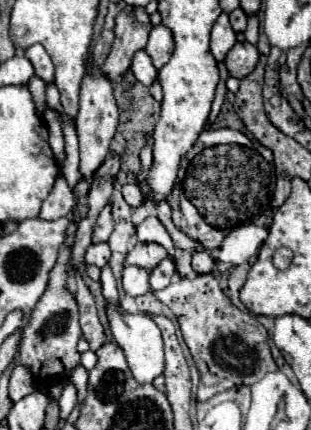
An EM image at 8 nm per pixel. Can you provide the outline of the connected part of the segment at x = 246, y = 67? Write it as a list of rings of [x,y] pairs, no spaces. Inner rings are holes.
[[[237,42],[229,52],[227,52],[227,58],[225,58],[225,66],[229,70],[229,76],[233,78],[245,78],[253,72],[255,64],[259,60],[259,52],[253,44],[249,42]]]

